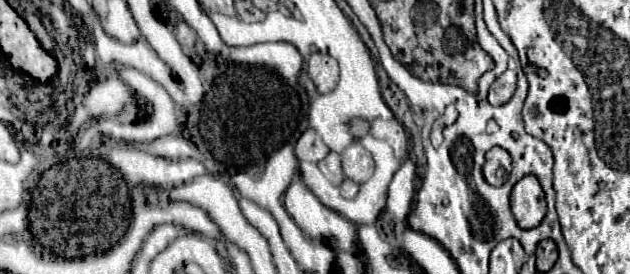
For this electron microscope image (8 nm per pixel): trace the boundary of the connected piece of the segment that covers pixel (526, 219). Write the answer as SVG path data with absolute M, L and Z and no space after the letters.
M534 174L524 176L514 186L510 204L512 204L512 214L522 230L540 226L542 218L546 216L546 200L544 200L544 190Z

